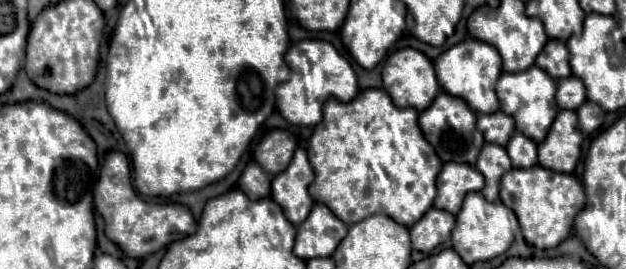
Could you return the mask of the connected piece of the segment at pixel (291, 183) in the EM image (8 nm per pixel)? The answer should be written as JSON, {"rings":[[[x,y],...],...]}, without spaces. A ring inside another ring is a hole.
{"rings":[[[300,147],[294,151],[294,157],[286,171],[278,173],[272,179],[272,199],[282,207],[292,225],[300,225],[314,205],[314,199],[308,193],[312,179],[314,171],[310,167],[306,151]]]}

